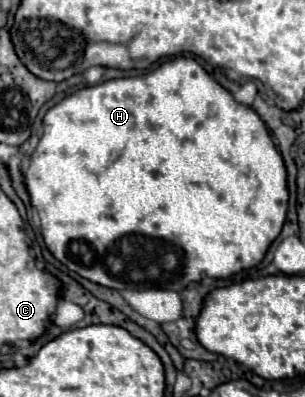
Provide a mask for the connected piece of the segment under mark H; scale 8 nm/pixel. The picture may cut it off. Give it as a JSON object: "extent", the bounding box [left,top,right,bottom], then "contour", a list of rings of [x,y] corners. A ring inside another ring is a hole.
{"extent":[24,56,288,290],"contour":[[[178,56],[160,64],[152,74],[142,74],[134,78],[106,80],[96,86],[86,86],[74,94],[62,98],[44,116],[44,134],[38,146],[30,154],[30,164],[24,174],[24,184],[30,194],[32,206],[38,210],[42,220],[42,238],[52,252],[52,256],[64,264],[68,270],[80,274],[82,278],[102,284],[114,290],[126,288],[164,288],[164,290],[184,290],[188,282],[198,282],[202,278],[226,278],[242,268],[248,270],[256,266],[274,238],[280,234],[286,210],[288,210],[288,188],[286,188],[286,168],[280,152],[276,150],[272,136],[260,116],[234,100],[234,96],[222,88],[194,58]]]}

